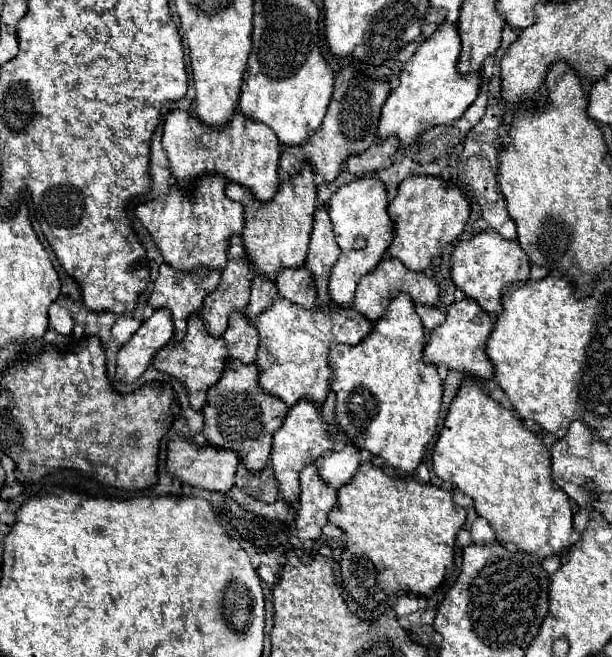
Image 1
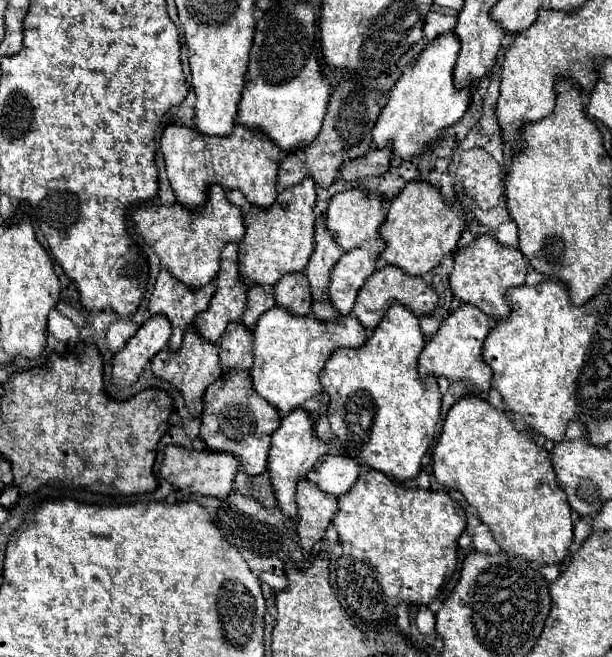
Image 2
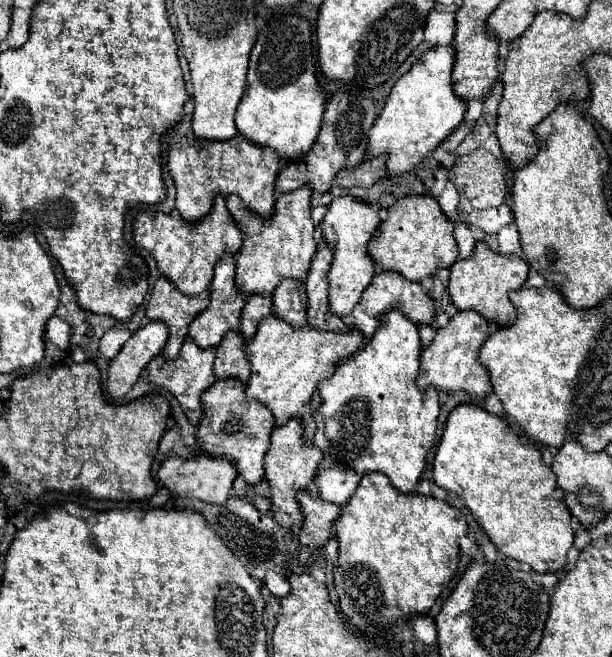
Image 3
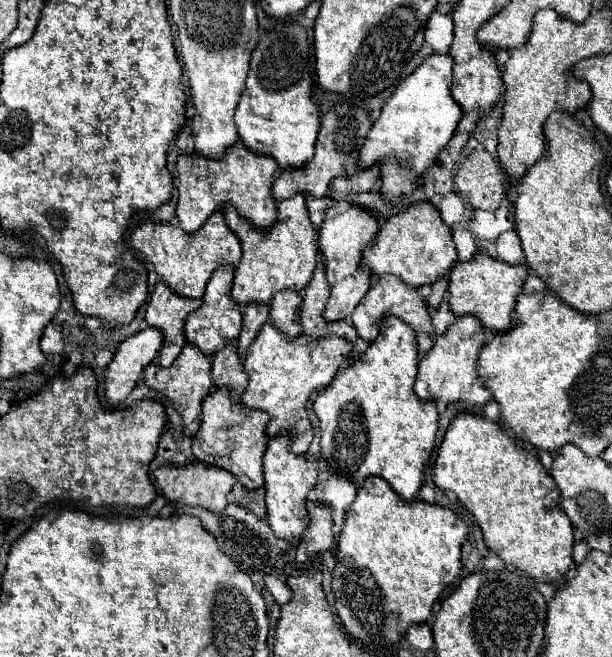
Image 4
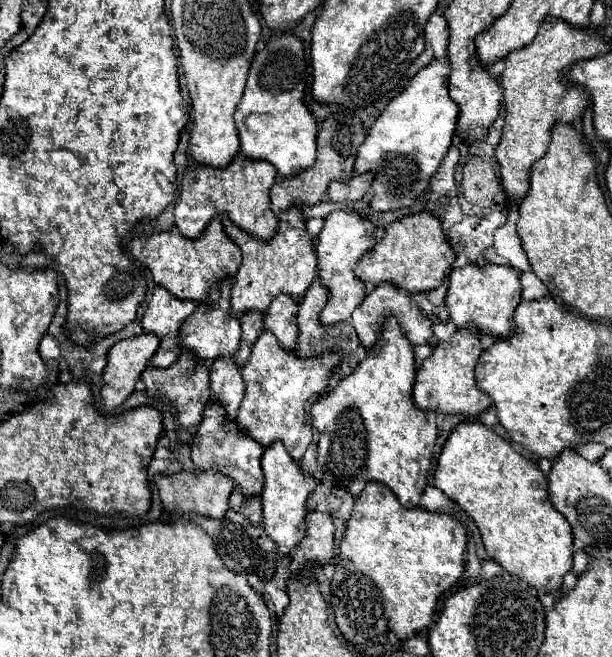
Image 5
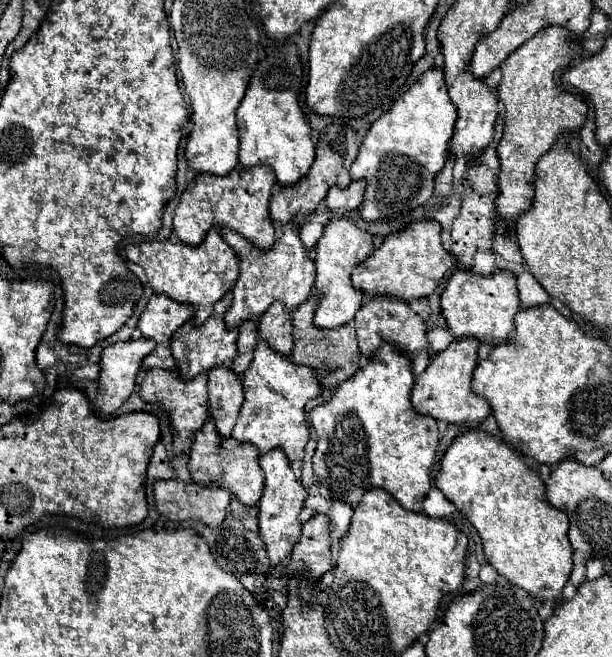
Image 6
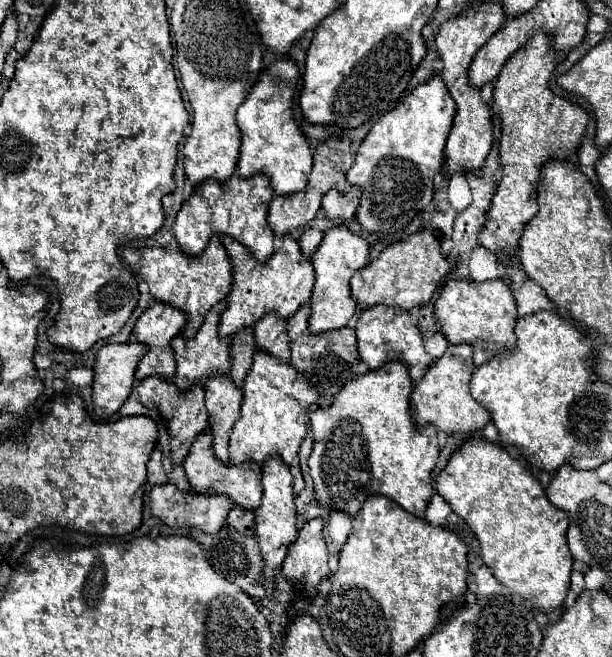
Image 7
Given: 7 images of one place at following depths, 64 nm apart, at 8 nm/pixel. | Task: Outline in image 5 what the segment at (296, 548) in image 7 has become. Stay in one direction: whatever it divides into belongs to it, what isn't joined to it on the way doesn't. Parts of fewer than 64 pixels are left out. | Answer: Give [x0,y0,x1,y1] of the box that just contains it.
[298,512,334,566]

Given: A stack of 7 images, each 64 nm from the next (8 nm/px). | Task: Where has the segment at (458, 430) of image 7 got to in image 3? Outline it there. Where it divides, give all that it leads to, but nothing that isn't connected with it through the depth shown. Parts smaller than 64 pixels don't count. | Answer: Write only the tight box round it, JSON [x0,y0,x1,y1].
[416,310,492,402]

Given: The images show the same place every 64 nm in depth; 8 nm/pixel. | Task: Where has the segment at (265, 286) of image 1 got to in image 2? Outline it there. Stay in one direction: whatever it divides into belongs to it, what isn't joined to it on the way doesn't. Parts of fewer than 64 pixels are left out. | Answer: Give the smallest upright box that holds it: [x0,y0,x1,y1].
[242,290,274,330]

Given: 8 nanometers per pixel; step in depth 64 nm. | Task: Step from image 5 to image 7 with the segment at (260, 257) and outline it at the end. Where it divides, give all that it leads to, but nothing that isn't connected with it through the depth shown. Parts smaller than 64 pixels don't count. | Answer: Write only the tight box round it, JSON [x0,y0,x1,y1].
[218,236,314,338]

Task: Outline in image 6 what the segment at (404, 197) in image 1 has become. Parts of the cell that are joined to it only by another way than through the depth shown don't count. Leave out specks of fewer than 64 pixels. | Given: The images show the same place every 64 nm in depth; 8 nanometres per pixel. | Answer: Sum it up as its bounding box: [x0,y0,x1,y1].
[352,220,456,302]

